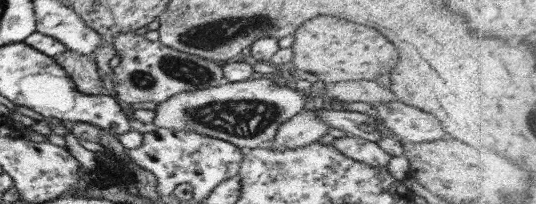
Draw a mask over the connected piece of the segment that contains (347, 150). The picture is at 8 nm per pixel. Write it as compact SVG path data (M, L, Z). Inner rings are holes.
M353 135L343 137L343 139L335 139L332 146L339 153L349 157L349 159L354 159L373 167L386 167L392 158L377 142L371 142Z

